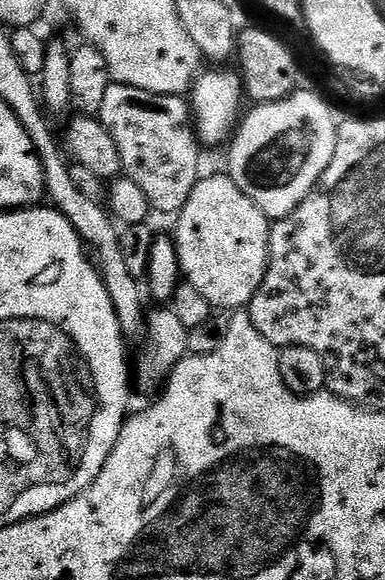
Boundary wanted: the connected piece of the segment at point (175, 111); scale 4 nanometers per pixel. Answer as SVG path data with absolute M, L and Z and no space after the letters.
M112 84L105 92L98 119L113 136L121 152L123 174L145 192L152 211L178 215L201 177L199 150L193 115L186 97L154 94L141 88Z

